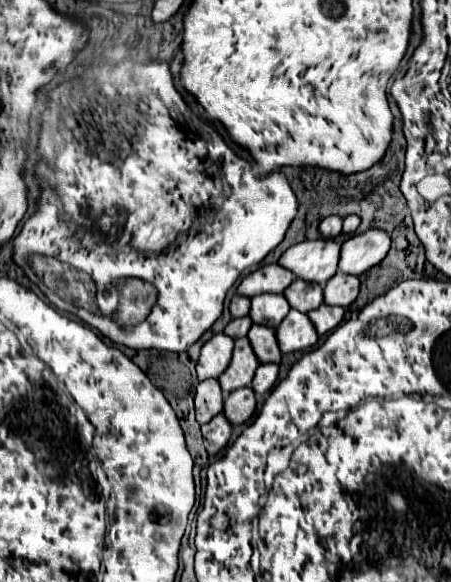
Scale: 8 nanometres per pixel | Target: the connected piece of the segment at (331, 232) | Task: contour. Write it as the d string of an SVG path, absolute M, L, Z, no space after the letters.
M329 215L329 217L325 217L325 219L319 223L319 233L321 233L325 239L335 239L335 237L341 235L341 223L343 223L341 217Z

